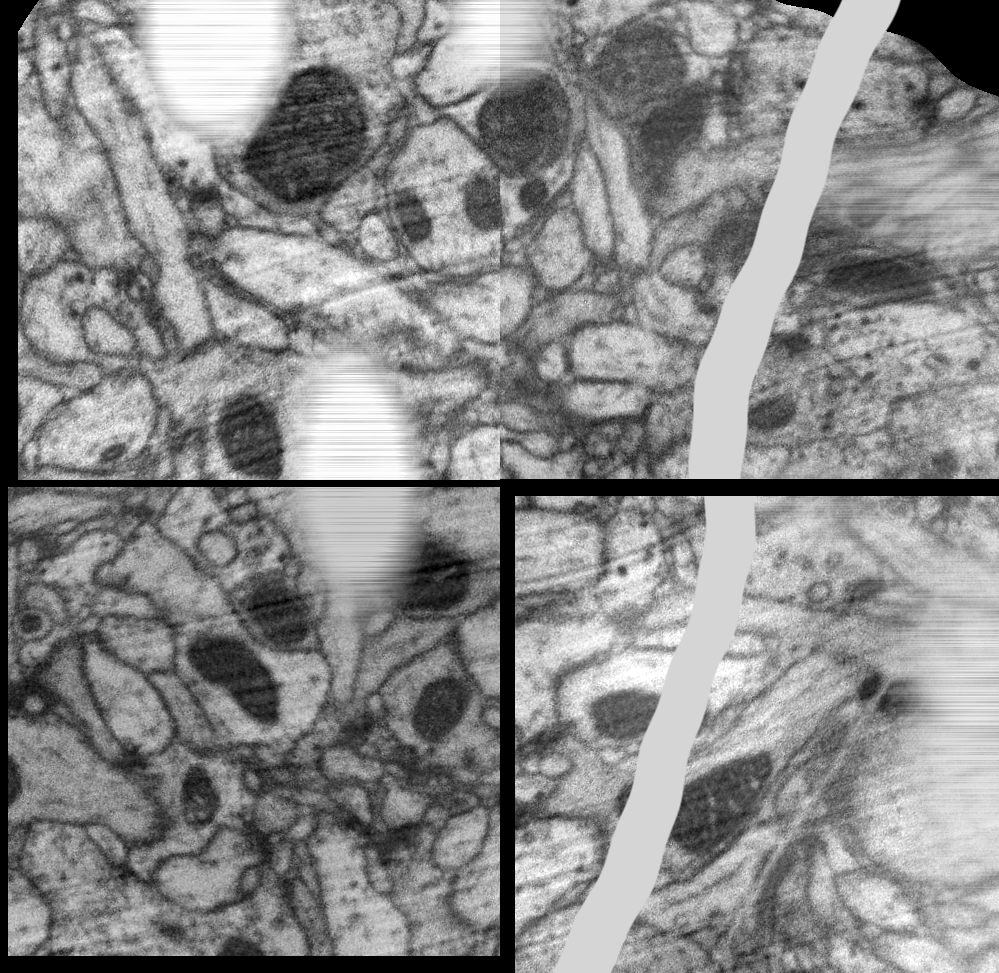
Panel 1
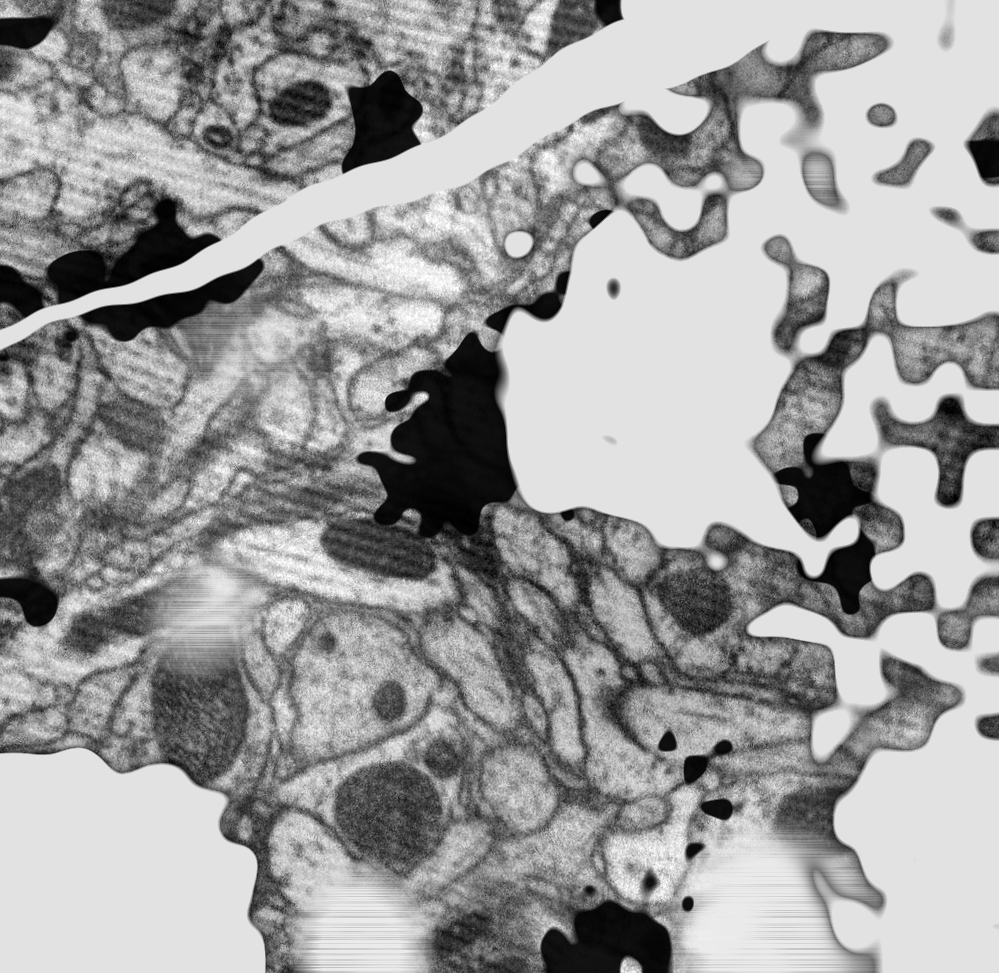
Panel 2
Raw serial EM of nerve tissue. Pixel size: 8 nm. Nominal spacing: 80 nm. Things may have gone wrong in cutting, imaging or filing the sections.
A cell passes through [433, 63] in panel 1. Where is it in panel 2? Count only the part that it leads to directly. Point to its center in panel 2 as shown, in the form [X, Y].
[303, 859]

